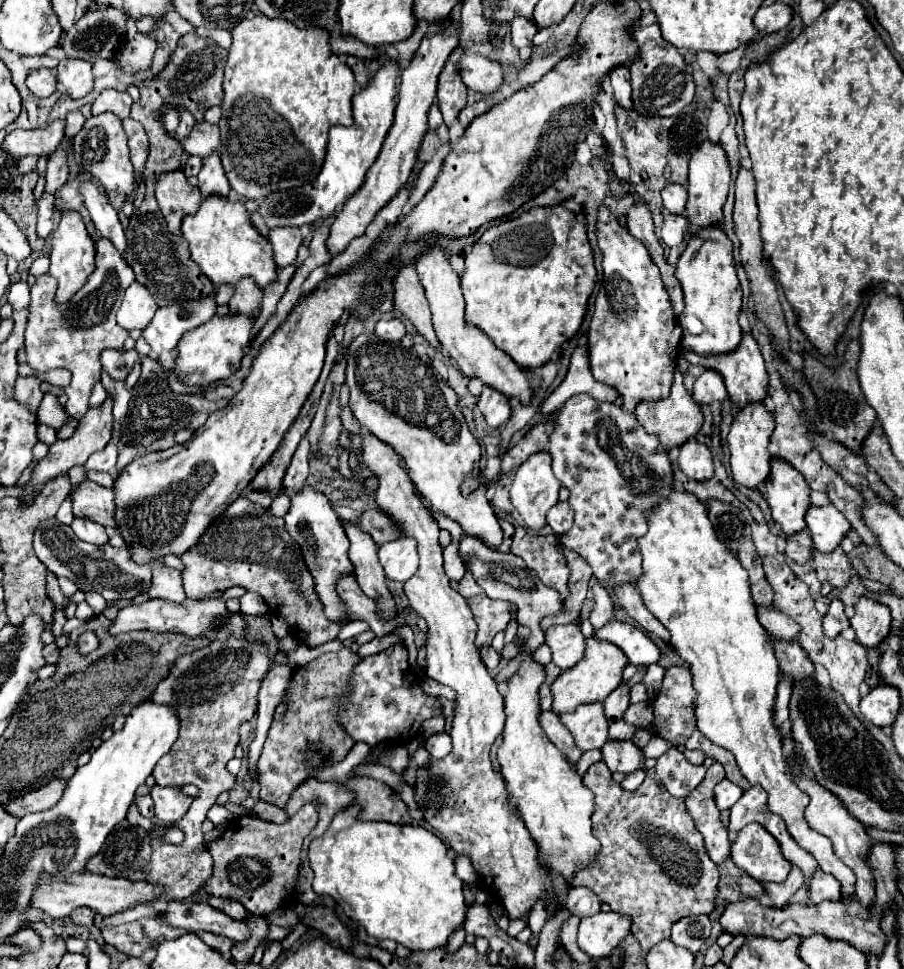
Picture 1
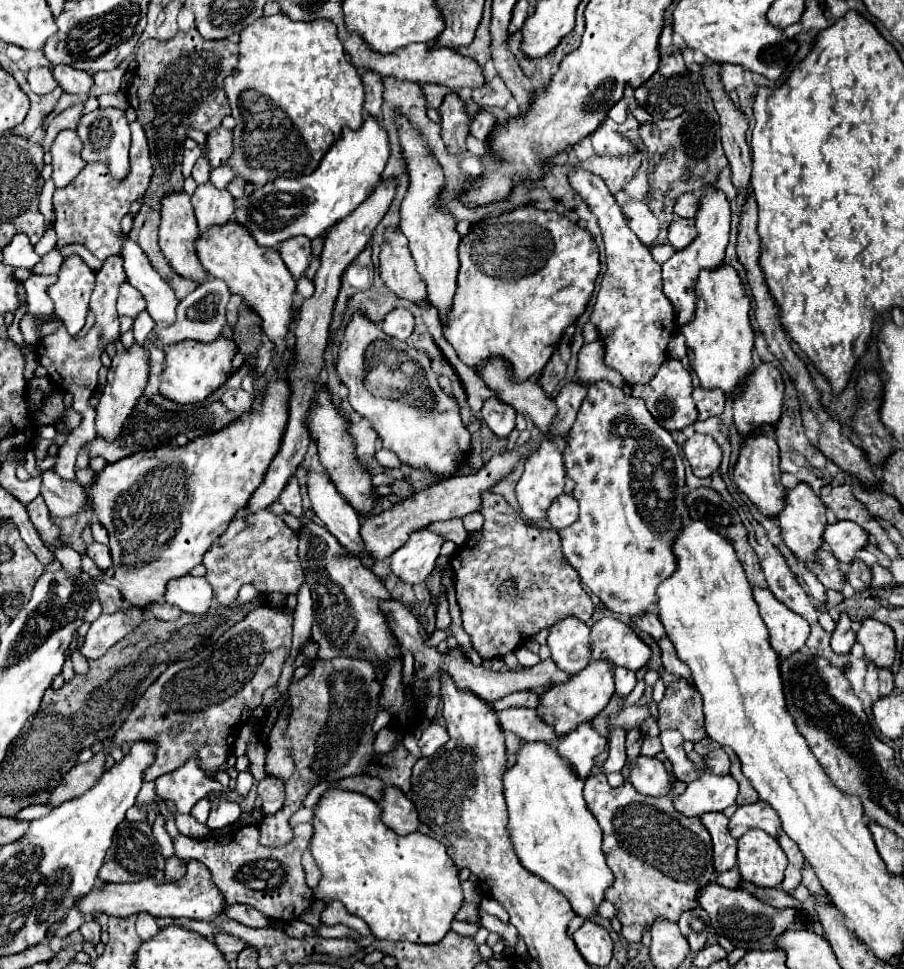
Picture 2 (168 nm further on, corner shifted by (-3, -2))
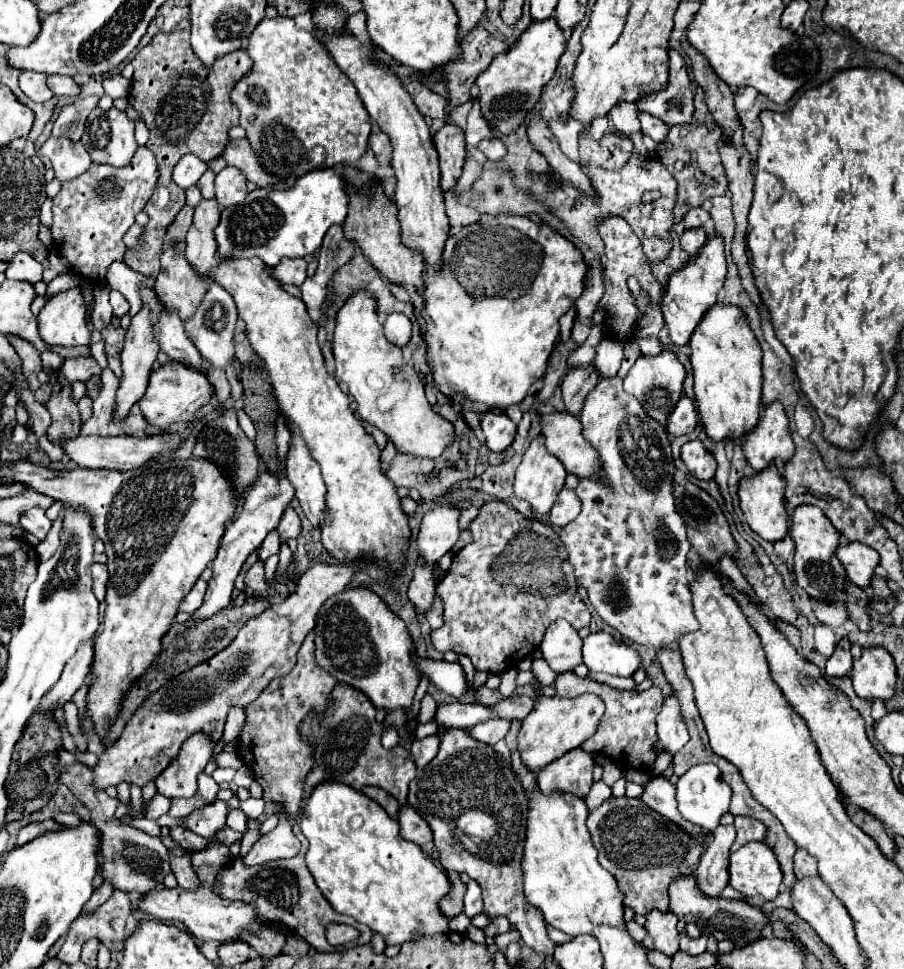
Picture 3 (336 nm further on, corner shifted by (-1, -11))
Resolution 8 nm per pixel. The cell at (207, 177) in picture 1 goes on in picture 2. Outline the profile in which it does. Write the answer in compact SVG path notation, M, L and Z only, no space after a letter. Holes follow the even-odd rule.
M211 183L199 185L195 189L195 193L191 195L191 203L195 209L199 233L205 233L217 225L223 227L225 223L229 223L229 219L235 211L231 193L225 189L217 189Z

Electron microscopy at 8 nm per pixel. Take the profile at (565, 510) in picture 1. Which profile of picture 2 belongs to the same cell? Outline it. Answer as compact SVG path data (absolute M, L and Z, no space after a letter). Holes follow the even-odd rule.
M559 495L547 509L547 519L555 529L565 529L579 517L579 505L573 495Z

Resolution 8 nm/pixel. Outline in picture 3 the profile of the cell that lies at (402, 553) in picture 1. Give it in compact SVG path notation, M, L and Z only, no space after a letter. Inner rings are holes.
M435 506L425 514L417 536L417 560L435 564L455 546L459 538L459 514L457 506Z

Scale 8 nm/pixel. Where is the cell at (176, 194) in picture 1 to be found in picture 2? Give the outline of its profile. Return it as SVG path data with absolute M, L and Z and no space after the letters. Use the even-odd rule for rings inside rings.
M181 191L179 195L167 195L163 199L163 209L161 209L161 225L159 225L159 247L173 271L185 279L191 279L195 283L203 283L207 279L207 271L203 269L197 251L195 251L195 241L199 239L199 231L195 227L195 215L193 207L189 201L189 195Z

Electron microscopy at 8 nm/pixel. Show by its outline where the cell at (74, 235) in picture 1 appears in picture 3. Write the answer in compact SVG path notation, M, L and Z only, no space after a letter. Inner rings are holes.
M71 290L49 296L39 314L39 334L49 346L81 346L89 344L89 328L85 324L85 300L81 290Z

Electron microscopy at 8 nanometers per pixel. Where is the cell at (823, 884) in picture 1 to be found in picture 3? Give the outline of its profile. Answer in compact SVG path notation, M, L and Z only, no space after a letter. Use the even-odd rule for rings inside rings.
M797 850L795 854L795 876L801 878L809 878L817 874L817 862L813 860L813 856L809 856L805 850Z

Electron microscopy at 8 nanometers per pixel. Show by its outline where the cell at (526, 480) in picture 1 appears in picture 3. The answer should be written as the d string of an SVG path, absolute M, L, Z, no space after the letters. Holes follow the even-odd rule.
M539 436L531 442L517 468L515 496L529 502L533 512L547 514L557 500L557 492L565 486L565 476L565 466L545 450L543 438Z

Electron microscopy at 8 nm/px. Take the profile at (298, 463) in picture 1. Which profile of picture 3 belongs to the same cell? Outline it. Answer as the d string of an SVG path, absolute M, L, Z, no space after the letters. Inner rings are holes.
M291 506L285 510L285 514L283 514L283 518L281 518L279 526L277 526L277 532L279 532L279 536L283 540L299 536L299 532L301 532L301 520L299 520L297 512Z

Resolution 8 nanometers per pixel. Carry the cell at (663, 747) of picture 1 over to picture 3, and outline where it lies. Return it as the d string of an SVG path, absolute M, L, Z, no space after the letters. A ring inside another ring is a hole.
M697 764L689 768L677 782L677 804L681 816L687 822L697 824L709 832L713 832L719 826L721 816L729 810L731 794L733 790L729 788L729 784L725 784L725 780L721 780L721 772L715 764Z

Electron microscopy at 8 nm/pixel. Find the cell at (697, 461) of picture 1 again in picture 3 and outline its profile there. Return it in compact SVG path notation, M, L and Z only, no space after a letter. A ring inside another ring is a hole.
M701 440L687 442L681 448L681 458L683 458L685 466L689 468L689 472L695 478L699 478L699 480L711 480L715 476L717 462L715 462L713 454L701 444Z

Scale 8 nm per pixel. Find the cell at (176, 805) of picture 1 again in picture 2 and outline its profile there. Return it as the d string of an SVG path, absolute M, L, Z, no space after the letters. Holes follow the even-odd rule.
M191 757L183 767L155 779L155 789L165 801L173 801L179 813L189 813L191 807L207 797L209 791L225 791L225 787L203 773L197 757Z

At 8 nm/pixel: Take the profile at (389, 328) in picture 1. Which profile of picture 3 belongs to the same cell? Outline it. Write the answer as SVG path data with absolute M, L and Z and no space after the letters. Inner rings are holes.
M389 314L385 324L385 338L395 346L405 346L411 340L411 320L405 314Z

